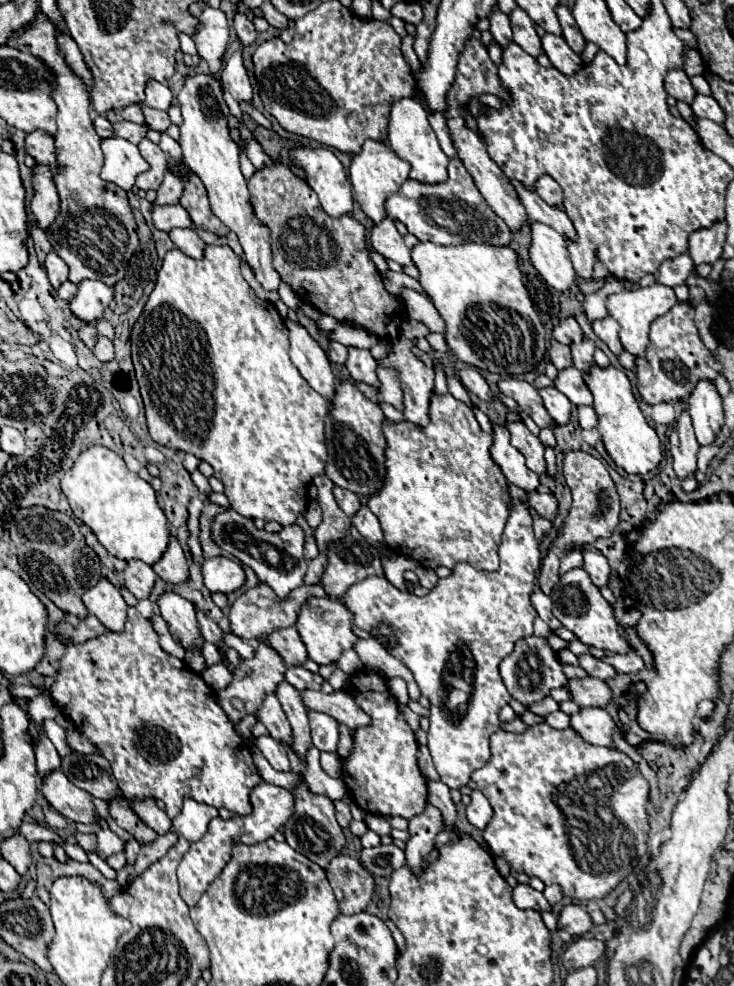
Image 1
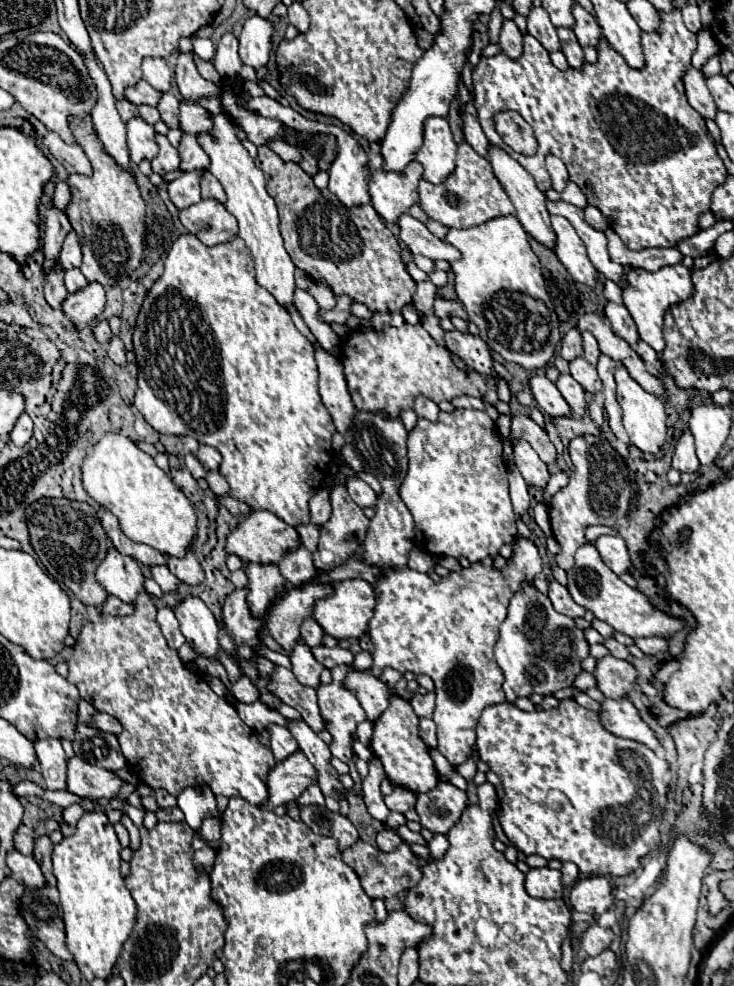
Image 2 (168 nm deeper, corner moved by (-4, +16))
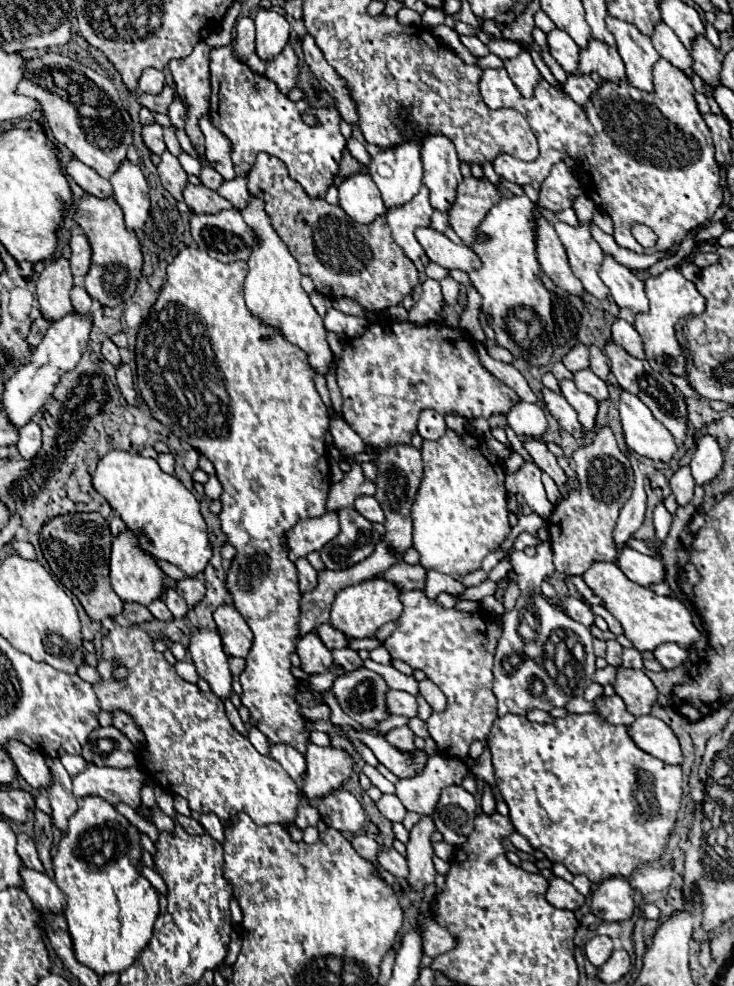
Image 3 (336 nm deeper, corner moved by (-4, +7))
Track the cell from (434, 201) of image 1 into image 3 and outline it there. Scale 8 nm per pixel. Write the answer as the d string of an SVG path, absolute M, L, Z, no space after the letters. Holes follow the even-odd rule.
M468 177L458 185L458 197L454 207L448 211L448 223L462 237L464 245L472 245L474 241L486 241L480 233L480 223L496 205L504 193L500 193L490 181L480 181L476 177Z

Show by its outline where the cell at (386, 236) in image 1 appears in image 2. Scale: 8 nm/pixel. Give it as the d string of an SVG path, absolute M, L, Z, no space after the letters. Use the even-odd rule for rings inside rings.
M410 214L400 216L396 228L398 228L398 240L406 244L412 254L422 254L432 260L448 260L448 262L460 258L460 252L454 246L430 234L428 228L422 222L414 220Z

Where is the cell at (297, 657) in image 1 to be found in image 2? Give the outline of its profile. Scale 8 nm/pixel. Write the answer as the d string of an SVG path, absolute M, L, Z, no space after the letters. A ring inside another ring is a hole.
M314 618L304 620L304 624L300 626L300 638L302 638L304 644L308 644L308 646L320 646L322 636L324 636L324 630L316 624Z

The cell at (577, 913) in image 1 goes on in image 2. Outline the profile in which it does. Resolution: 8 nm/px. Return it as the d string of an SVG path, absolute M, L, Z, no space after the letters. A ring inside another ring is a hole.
M604 876L584 878L576 882L576 886L570 892L570 904L576 912L586 912L592 916L600 916L604 910L608 910L614 900L610 896L612 884Z

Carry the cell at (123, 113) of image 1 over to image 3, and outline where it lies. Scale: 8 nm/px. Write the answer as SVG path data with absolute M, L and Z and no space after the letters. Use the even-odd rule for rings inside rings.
M164 85L164 91L158 93L158 95L140 95L138 97L138 103L148 107L150 111L156 111L156 113L166 113L170 103L174 101L174 87L172 85Z

